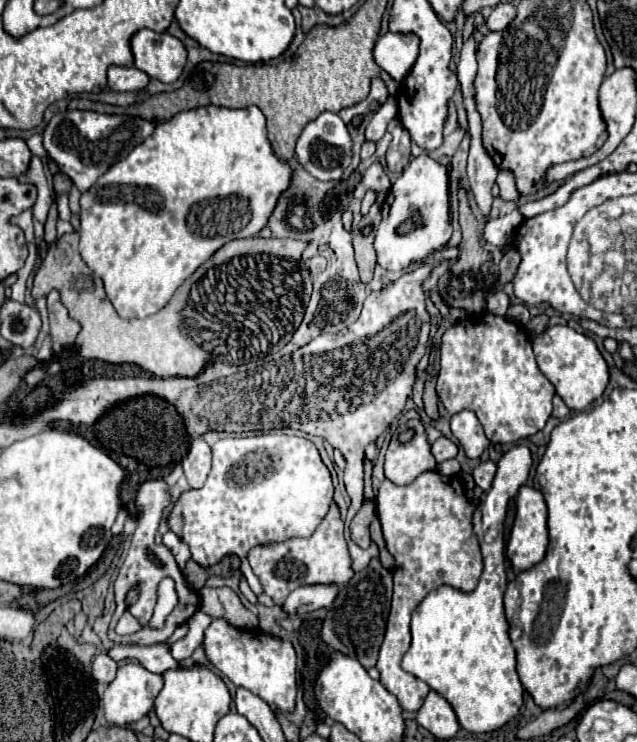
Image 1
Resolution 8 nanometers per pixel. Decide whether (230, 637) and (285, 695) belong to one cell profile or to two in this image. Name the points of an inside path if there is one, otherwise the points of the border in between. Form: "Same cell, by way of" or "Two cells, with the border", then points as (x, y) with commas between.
Same cell, by way of (250, 650), (263, 682)

